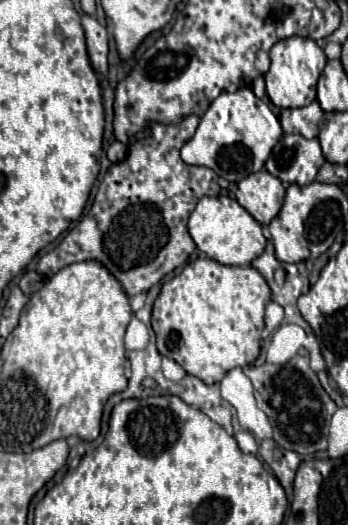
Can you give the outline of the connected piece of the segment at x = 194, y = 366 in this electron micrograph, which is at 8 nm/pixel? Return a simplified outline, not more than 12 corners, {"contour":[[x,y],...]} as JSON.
{"contour":[[199,256],[161,286],[157,350],[205,384],[259,356],[269,286]]}

